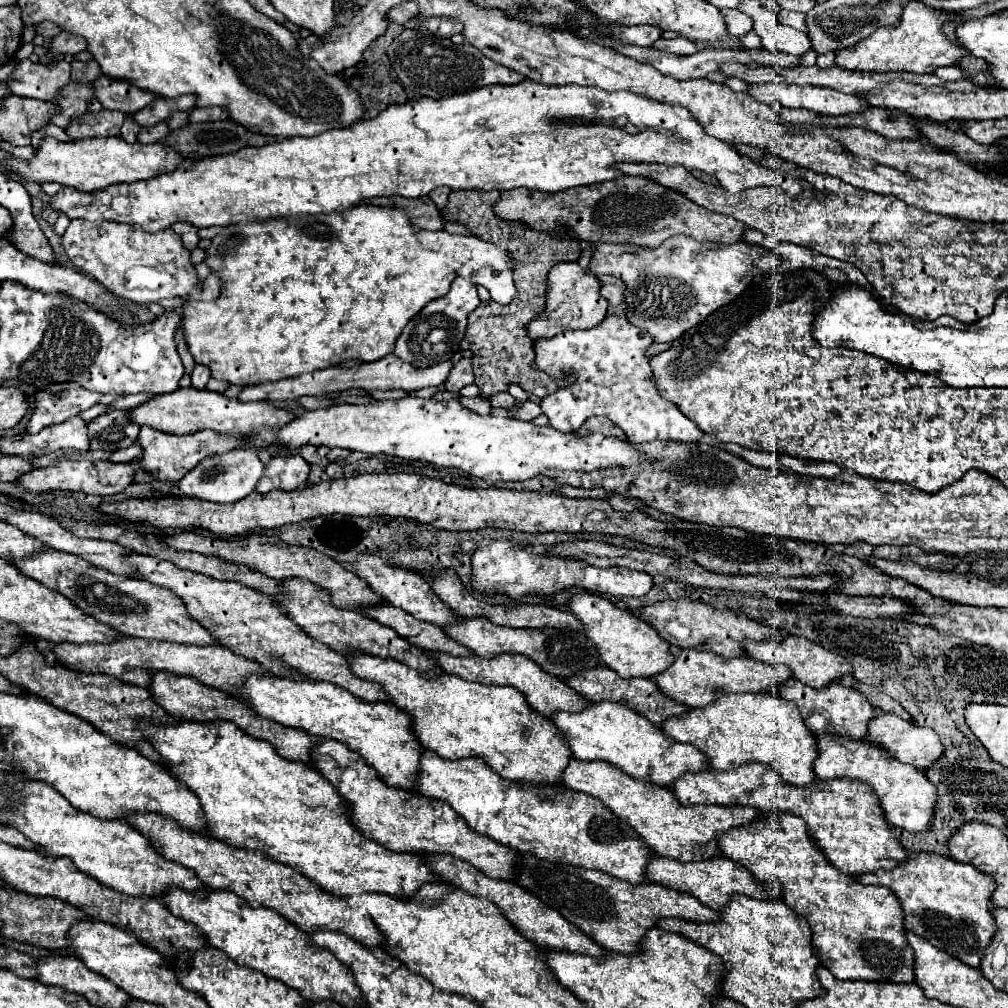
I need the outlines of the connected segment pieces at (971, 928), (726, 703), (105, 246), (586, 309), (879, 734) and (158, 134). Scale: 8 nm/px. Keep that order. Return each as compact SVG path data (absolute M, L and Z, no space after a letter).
M908 852L908 860L890 872L860 874L854 878L860 880L860 884L888 886L900 900L906 930L926 938L936 948L954 954L954 958L968 966L980 966L984 948L990 944L996 930L996 922L990 914L990 896L996 884L988 874L948 856Z
M716 690L714 702L704 708L690 708L688 712L680 716L672 716L670 720L664 720L660 730L670 736L672 740L686 742L696 746L702 754L706 754L708 764L716 770L732 770L738 768L744 762L760 762L770 764L784 782L796 784L796 786L808 786L816 776L812 770L812 762L816 758L816 742L812 732L804 726L800 712L794 702L788 702L780 698L776 692L724 692Z
M72 220L62 236L62 244L78 270L104 284L116 296L138 304L176 296L198 296L204 290L204 282L196 274L190 252L184 250L180 236L172 228L150 234L132 224L104 220L100 226L94 226L88 220Z
M558 262L548 274L548 292L546 292L546 310L528 324L528 334L532 340L550 338L562 330L592 328L606 318L608 300L600 296L600 280L578 266L578 262Z
M876 712L876 716L868 722L866 738L872 744L882 746L892 758L898 758L900 762L910 764L910 766L914 766L918 770L926 770L942 754L942 744L940 744L940 738L938 738L938 734L934 730L920 728L920 726L916 726L912 722L902 720L900 716L892 714L892 712Z
M160 122L158 126L141 127L137 136L137 141L142 144L162 142L168 134L170 134L168 124L166 124L166 122Z

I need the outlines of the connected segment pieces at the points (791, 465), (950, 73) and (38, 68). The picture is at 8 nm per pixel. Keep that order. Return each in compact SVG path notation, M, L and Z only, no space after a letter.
M776 454L782 466L790 472L804 474L804 476L822 476L822 478L834 478L842 472L840 466L828 464L828 462L818 462L818 460L808 460L808 458L794 458L788 454Z
M948 66L948 68L940 68L940 70L934 70L934 74L936 74L936 76L940 78L940 80L960 80L960 78L964 78L958 66Z
M22 60L8 86L16 96L54 102L60 98L60 92L68 82L70 66L66 60L58 60L54 64L34 64L30 60Z

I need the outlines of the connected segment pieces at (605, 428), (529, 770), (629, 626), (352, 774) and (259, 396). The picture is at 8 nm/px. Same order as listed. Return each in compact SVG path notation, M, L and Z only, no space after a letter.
M596 416L596 418L590 418L588 422L584 422L584 426L578 430L580 434L588 434L588 432L602 432L602 434L610 434L610 436L618 436L618 438L624 438L624 432L612 424L608 418L604 416Z
M348 652L346 660L354 676L380 684L390 698L388 702L410 714L412 732L426 750L446 760L480 756L502 778L522 780L534 786L560 786L560 774L572 756L570 748L556 726L534 712L518 690L468 682L454 674L426 678L404 662L376 658L372 654Z
M578 592L568 600L568 610L580 620L582 634L596 644L600 660L608 668L616 670L622 678L638 678L638 676L652 678L654 674L660 674L666 666L670 666L674 658L670 654L670 644L662 640L650 624L634 618L626 610L616 608L606 598L588 592Z
M320 738L320 742L310 750L310 764L326 776L326 780L340 792L346 806L350 806L348 818L350 822L362 830L364 836L378 842L380 846L394 850L394 852L438 852L438 854L452 854L484 874L492 878L510 880L512 878L512 862L516 852L488 836L480 836L478 832L470 830L466 822L442 800L430 800L416 792L396 790L382 782L368 766L360 754L344 746L342 742Z
M388 354L376 362L364 364L360 368L342 368L342 366L334 366L334 368L324 368L324 370L316 370L310 374L302 374L296 378L286 378L286 380L278 380L278 382L266 382L266 384L258 384L258 386L248 386L238 394L238 400L242 402L256 402L256 400L296 400L300 396L326 396L332 392L340 392L340 390L348 390L348 388L366 388L366 390L392 390L392 388L400 388L400 390L420 390L420 388L428 388L428 386L440 386L446 382L450 370L452 370L452 362L440 362L438 366L432 368L414 368L408 362L402 362L400 358Z

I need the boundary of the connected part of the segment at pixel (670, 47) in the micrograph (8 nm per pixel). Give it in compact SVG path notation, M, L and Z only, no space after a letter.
M660 38L652 44L652 48L656 50L664 50L664 52L670 52L670 54L678 54L678 56L690 56L690 54L696 54L698 48L696 44L688 42L686 38L672 38L672 40L666 40L666 38Z

